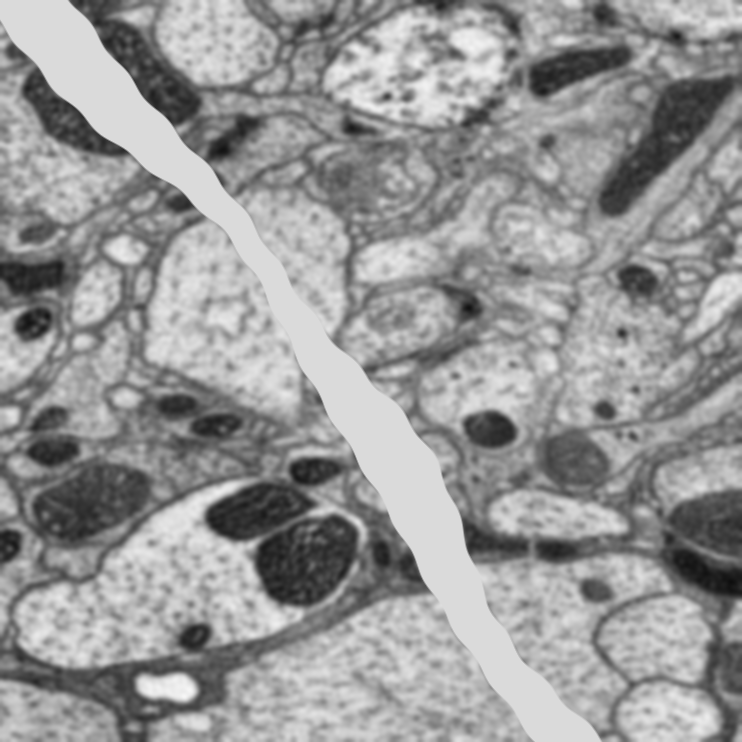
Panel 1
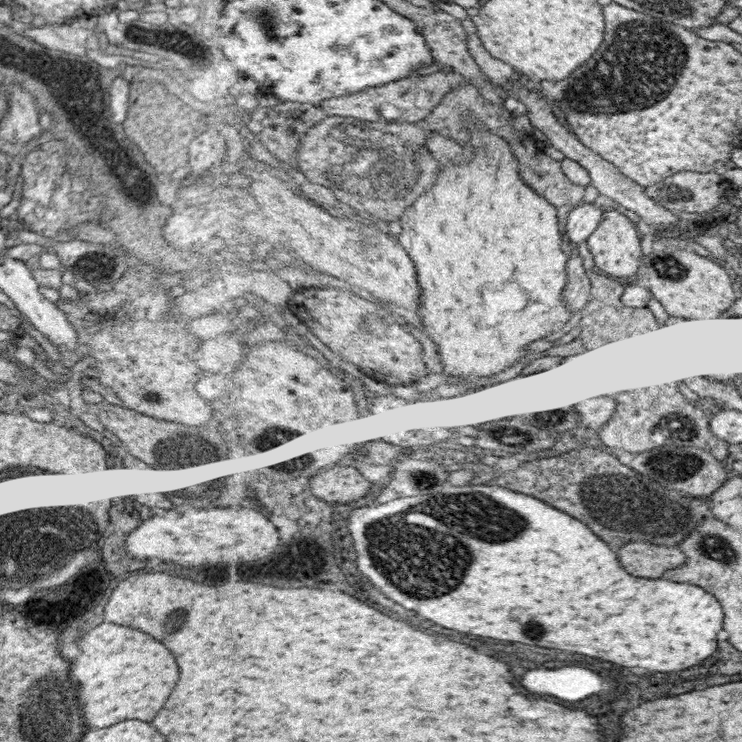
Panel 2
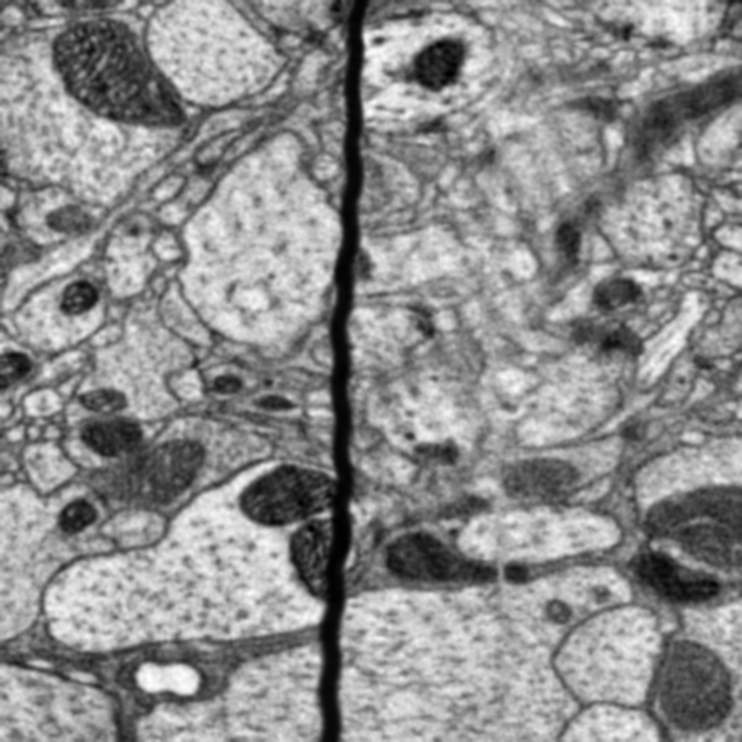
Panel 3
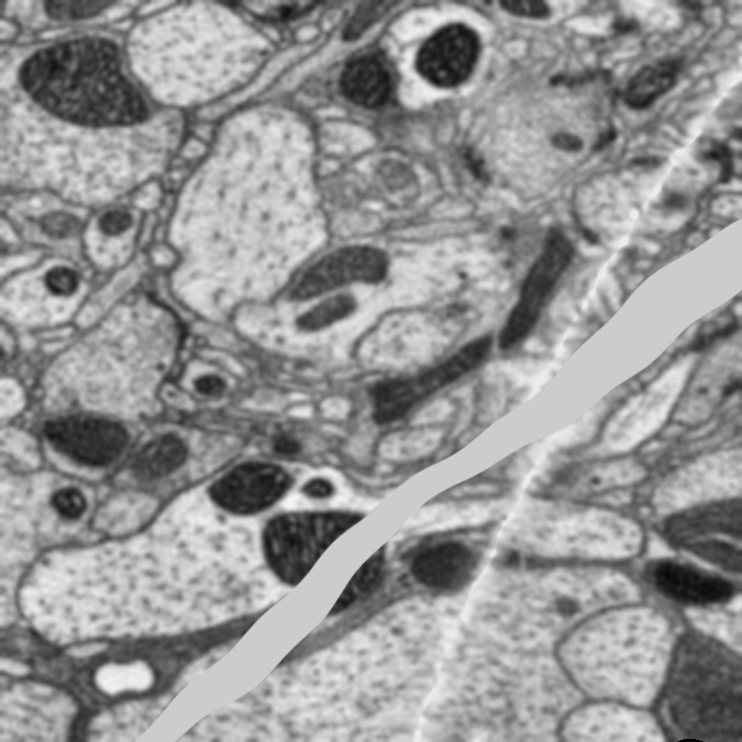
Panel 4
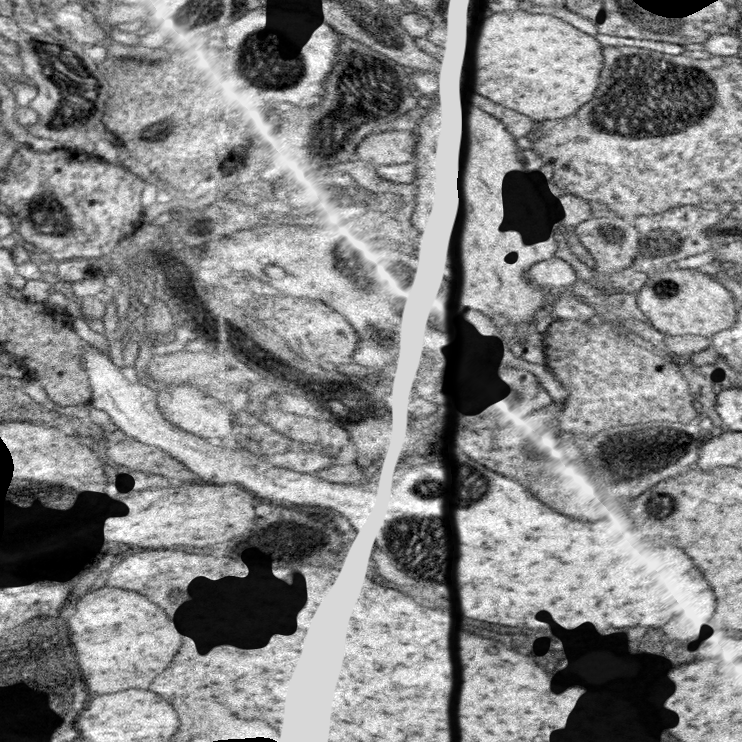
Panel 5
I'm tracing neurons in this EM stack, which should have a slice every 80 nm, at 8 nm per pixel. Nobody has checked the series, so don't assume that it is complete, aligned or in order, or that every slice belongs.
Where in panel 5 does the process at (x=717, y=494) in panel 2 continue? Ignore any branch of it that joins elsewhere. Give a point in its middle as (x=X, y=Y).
(x=731, y=449)

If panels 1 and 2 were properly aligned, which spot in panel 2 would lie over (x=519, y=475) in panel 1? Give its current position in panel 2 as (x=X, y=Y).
(x=249, y=498)

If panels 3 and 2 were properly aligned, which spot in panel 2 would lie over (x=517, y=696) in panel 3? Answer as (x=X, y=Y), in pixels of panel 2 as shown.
(x=220, y=703)

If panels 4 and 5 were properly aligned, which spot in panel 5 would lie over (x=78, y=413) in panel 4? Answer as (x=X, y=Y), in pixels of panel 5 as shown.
(x=661, y=425)

